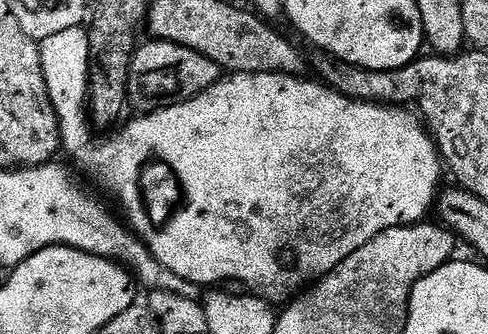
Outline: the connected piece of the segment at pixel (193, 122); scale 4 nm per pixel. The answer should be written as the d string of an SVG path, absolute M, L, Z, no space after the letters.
M72 25L69 29L64 31L52 30L49 37L45 37L39 43L39 56L41 57L41 67L45 73L46 85L50 91L51 103L54 105L55 112L59 117L59 132L61 134L61 147L67 155L72 164L76 168L80 167L85 174L91 179L96 179L99 183L104 183L109 190L115 191L115 195L119 198L119 203L123 206L123 211L127 214L126 222L129 224L139 238L143 239L145 245L152 251L153 257L157 259L165 267L165 269L172 270L177 273L179 277L183 277L186 281L199 283L202 285L209 285L209 283L219 283L215 285L227 285L232 279L235 283L244 283L248 287L248 292L254 293L258 298L272 304L283 305L288 301L296 298L304 289L316 284L319 280L329 274L333 269L337 269L337 265L341 265L350 255L357 253L357 249L361 249L361 245L365 245L373 237L377 237L377 233L381 233L385 229L393 229L394 227L410 227L413 223L422 223L428 218L427 215L432 214L433 208L437 203L437 196L440 194L441 186L439 187L439 178L445 175L445 164L439 154L438 147L435 146L435 140L431 138L431 132L427 130L422 118L414 110L404 109L394 105L384 105L382 103L363 103L359 99L350 99L345 97L340 91L334 91L332 87L328 87L322 81L316 81L314 78L300 77L298 75L282 75L281 73L253 73L252 75L236 75L234 73L228 74L226 77L220 78L219 82L212 85L208 91L201 93L195 99L190 99L184 103L172 103L164 105L158 109L152 110L151 115L143 115L132 118L122 129L116 130L108 139L94 139L91 136L91 127L93 128L92 120L89 118L89 88L91 85L91 46L89 45L89 37L84 28L79 28L79 25Z

